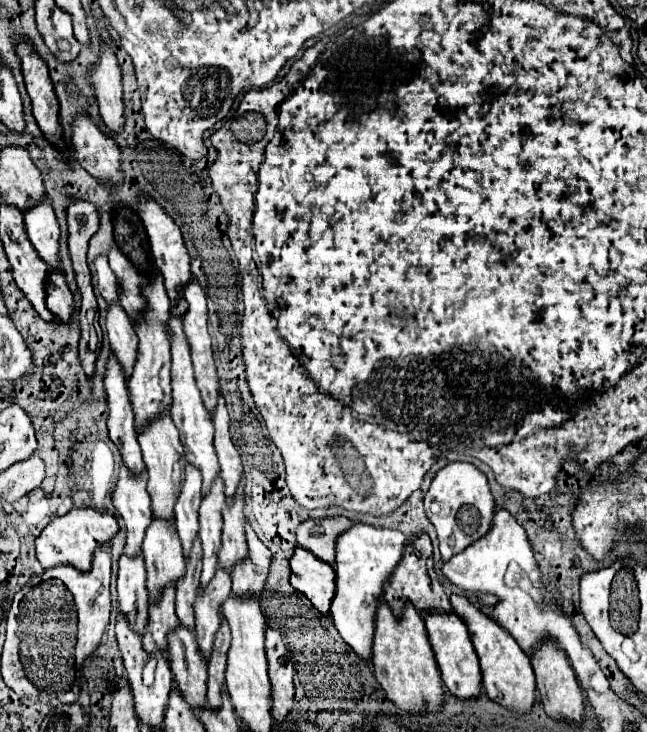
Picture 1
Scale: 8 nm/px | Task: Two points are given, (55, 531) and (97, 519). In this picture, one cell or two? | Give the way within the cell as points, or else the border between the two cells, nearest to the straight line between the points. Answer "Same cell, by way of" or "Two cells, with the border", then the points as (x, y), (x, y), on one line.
Same cell, by way of (76, 526)

